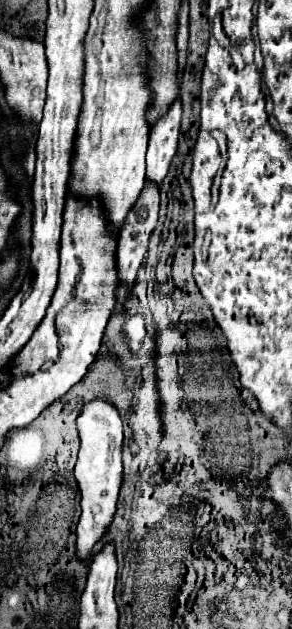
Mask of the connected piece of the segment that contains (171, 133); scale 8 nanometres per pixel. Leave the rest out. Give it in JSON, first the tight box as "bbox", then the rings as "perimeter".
{"bbox":[145,100,181,186],"perimeter":[[[175,100],[161,120],[151,128],[149,150],[147,150],[147,174],[145,180],[161,186],[169,172],[171,158],[177,152],[177,138],[181,126],[181,102]]]}

